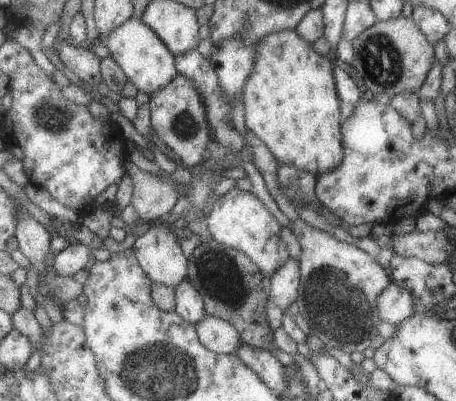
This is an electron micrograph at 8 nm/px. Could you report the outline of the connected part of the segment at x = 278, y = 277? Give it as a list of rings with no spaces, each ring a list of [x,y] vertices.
[[[290,259],[270,278],[270,301],[286,311],[290,304],[297,302],[302,286],[301,264],[299,259]]]

